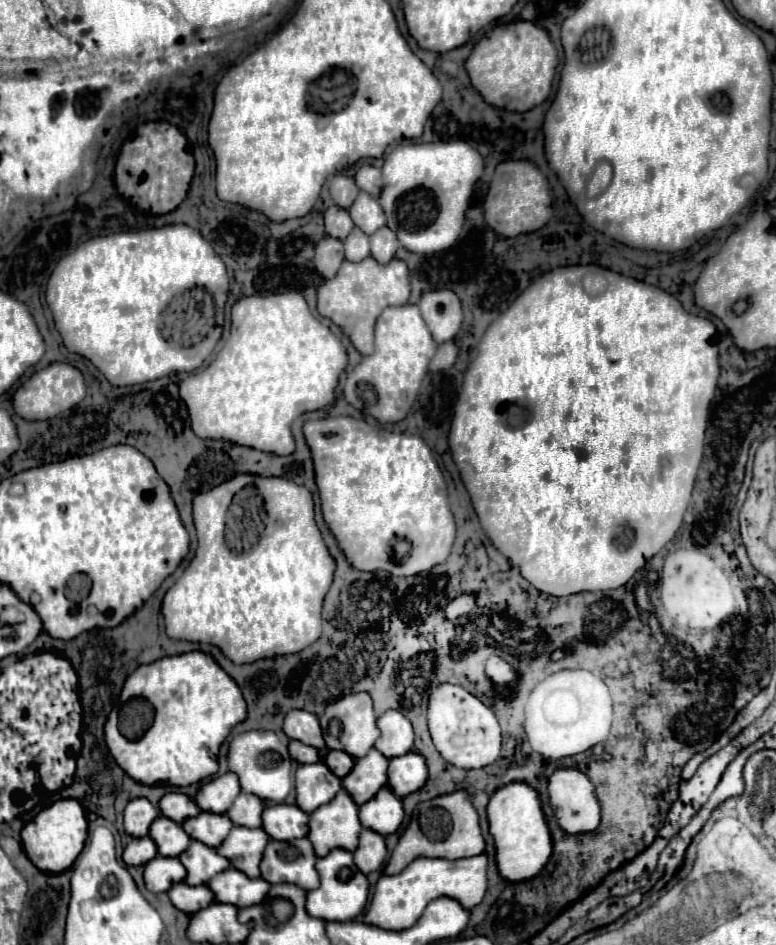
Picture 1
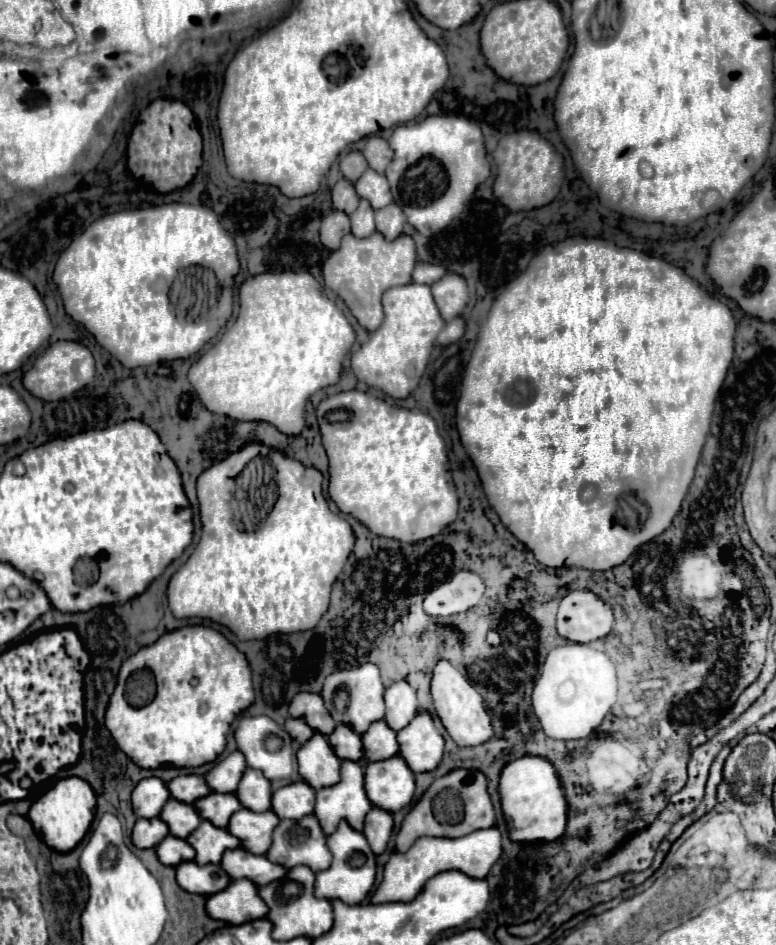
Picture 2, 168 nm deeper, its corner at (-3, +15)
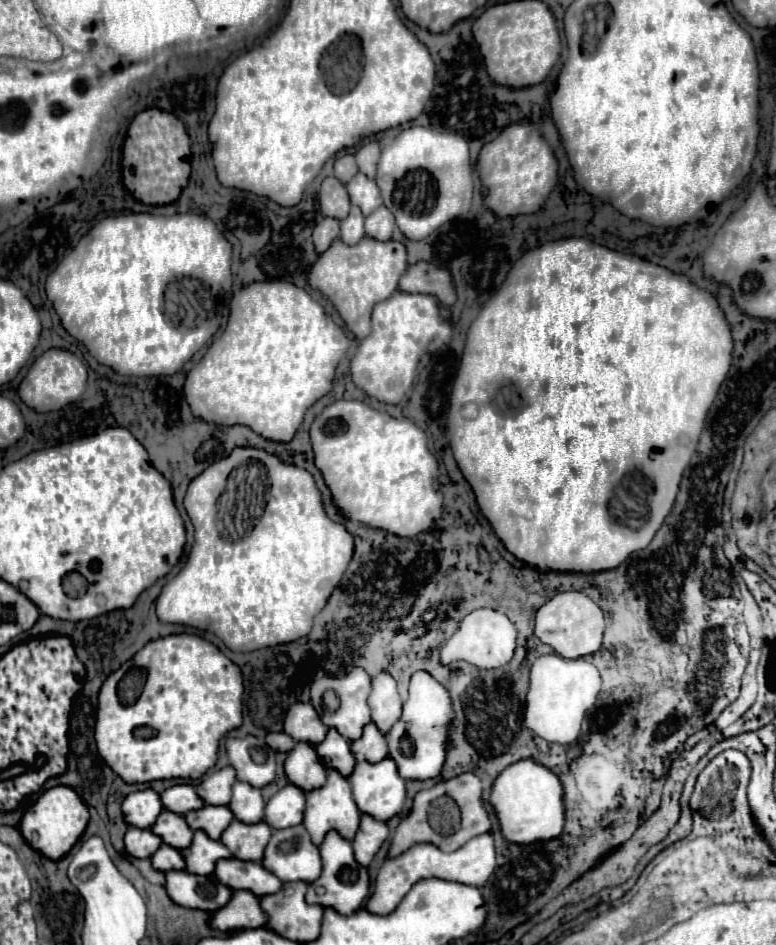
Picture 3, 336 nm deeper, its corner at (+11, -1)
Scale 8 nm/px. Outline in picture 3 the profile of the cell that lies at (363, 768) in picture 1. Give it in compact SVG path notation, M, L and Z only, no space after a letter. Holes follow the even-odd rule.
M370 722L366 724L364 734L352 742L352 752L356 760L382 760L382 756L388 756L386 736L376 728L374 722Z

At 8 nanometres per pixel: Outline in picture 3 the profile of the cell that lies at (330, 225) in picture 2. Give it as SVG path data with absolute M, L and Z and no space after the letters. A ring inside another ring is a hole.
M324 218L322 222L318 222L314 228L316 252L322 254L338 238L338 232L340 232L340 222L336 218Z

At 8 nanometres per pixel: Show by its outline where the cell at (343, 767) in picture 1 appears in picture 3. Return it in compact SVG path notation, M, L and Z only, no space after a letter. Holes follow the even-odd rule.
M330 728L326 740L322 744L316 746L318 756L322 758L322 762L326 764L326 768L334 768L338 772L342 772L342 776L350 776L354 770L354 756L350 752L350 742L334 728Z

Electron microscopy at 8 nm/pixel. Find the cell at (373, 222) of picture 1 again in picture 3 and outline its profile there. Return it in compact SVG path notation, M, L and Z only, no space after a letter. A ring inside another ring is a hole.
M358 172L348 184L346 184L348 192L350 192L350 200L352 204L358 204L362 208L362 214L368 216L370 212L374 212L378 206L382 206L382 194L378 184L364 176L362 172Z

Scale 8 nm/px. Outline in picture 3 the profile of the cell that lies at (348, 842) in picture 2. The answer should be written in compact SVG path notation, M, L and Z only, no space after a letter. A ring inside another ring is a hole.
M334 830L328 832L326 840L320 844L320 852L322 852L322 862L324 862L322 876L310 884L308 894L306 894L306 902L332 906L336 912L342 912L342 914L356 912L368 896L368 886L370 886L368 870L354 860L354 850L352 850L350 840L342 838Z

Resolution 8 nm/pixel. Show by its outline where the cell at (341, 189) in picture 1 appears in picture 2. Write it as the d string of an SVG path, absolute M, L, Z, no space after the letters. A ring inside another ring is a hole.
M348 152L340 160L340 172L350 182L356 182L366 168L368 168L368 164L366 164L366 160L364 160L364 156L360 152Z

